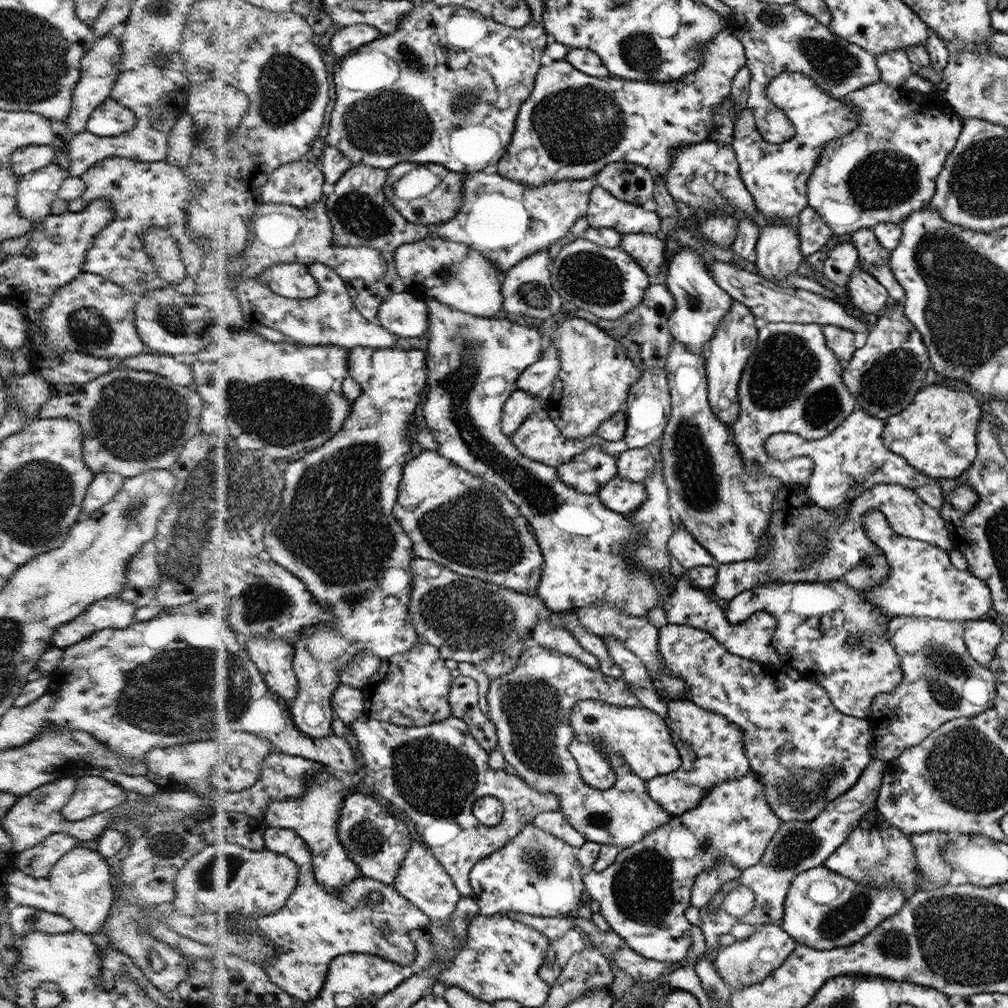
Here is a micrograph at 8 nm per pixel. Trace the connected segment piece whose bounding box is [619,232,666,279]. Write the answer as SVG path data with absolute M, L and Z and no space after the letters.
M645 232L622 233L619 247L626 250L641 265L648 276L655 278L664 264L664 242L656 235Z

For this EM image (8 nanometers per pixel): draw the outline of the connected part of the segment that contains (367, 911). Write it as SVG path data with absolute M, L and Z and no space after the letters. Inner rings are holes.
M269 827L265 832L265 842L267 843L267 849L271 849L274 852L288 856L300 865L299 886L296 887L296 890L294 891L292 898L288 901L286 907L274 914L270 914L269 916L259 914L258 916L240 918L246 919L246 930L254 928L256 932L262 932L262 934L266 934L266 936L268 936L272 942L276 942L276 948L278 948L278 951L276 951L276 959L272 959L270 963L266 963L266 965L263 966L268 971L272 982L275 982L278 986L286 990L286 992L294 995L294 997L300 999L302 1002L310 1002L312 1000L316 1000L316 998L320 998L320 992L323 991L324 986L326 986L326 983L328 982L328 972L331 971L331 967L334 966L334 962L339 958L339 956L351 955L352 952L368 952L369 955L384 956L386 960L396 960L398 964L414 964L414 962L416 962L416 958L418 958L418 945L416 945L414 939L412 939L411 932L414 929L430 926L432 924L432 918L426 915L426 912L421 910L420 907L408 899L407 896L404 896L403 893L396 888L395 884L386 884L384 882L380 882L380 880L368 878L367 876L362 875L360 878L358 878L358 880L354 880L352 884L344 886L344 890L340 890L340 892L331 892L327 885L320 884L319 880L317 879L315 873L315 857L313 856L311 847L307 844L307 841L297 830L282 827ZM375 892L383 892L384 894L384 899L382 899L380 903L374 903L374 901L372 901L372 897L370 897Z

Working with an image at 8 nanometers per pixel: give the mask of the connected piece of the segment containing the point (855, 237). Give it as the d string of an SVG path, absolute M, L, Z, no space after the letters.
M862 228L852 232L848 241L852 241L858 249L858 265L862 265L870 275L887 288L889 298L906 299L906 289L895 276L891 267L891 253L880 244L871 228Z

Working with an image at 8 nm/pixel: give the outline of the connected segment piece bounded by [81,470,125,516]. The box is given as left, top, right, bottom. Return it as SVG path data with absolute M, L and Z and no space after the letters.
M113 470L94 474L94 479L88 485L83 500L82 515L92 513L112 500L114 495L123 487L124 479L125 477Z

